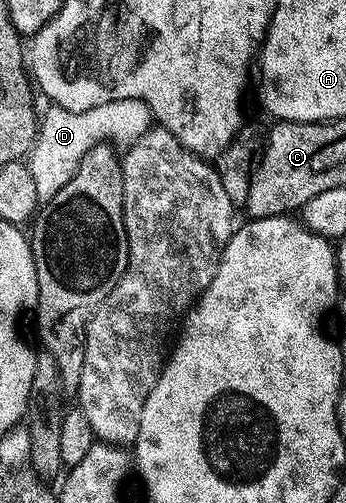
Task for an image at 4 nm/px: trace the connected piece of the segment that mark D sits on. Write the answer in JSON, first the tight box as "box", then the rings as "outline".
{"box":[25,100,152,202],"outline":[[[114,100],[84,112],[70,112],[56,104],[47,106],[44,112],[42,109],[39,134],[25,160],[37,186],[37,198],[41,202],[53,199],[57,190],[61,190],[61,186],[73,178],[81,158],[85,158],[93,146],[110,141],[110,136],[120,136],[124,145],[130,146],[137,138],[144,136],[152,124],[151,108],[143,100]]]}

